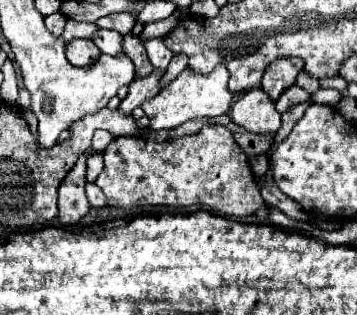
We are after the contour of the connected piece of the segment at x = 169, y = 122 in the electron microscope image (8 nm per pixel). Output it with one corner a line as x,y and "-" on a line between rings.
218,64
206,76
194,74
186,68
182,74
178,74
178,78
174,82
170,82
166,88
162,88
152,100
142,104
144,114
150,118
150,128
152,130
170,130
170,128
176,128
184,122
188,122
188,120
200,118
200,116
226,114
230,110
230,102
232,102
232,94
226,88
228,78
230,78
230,74
224,64

